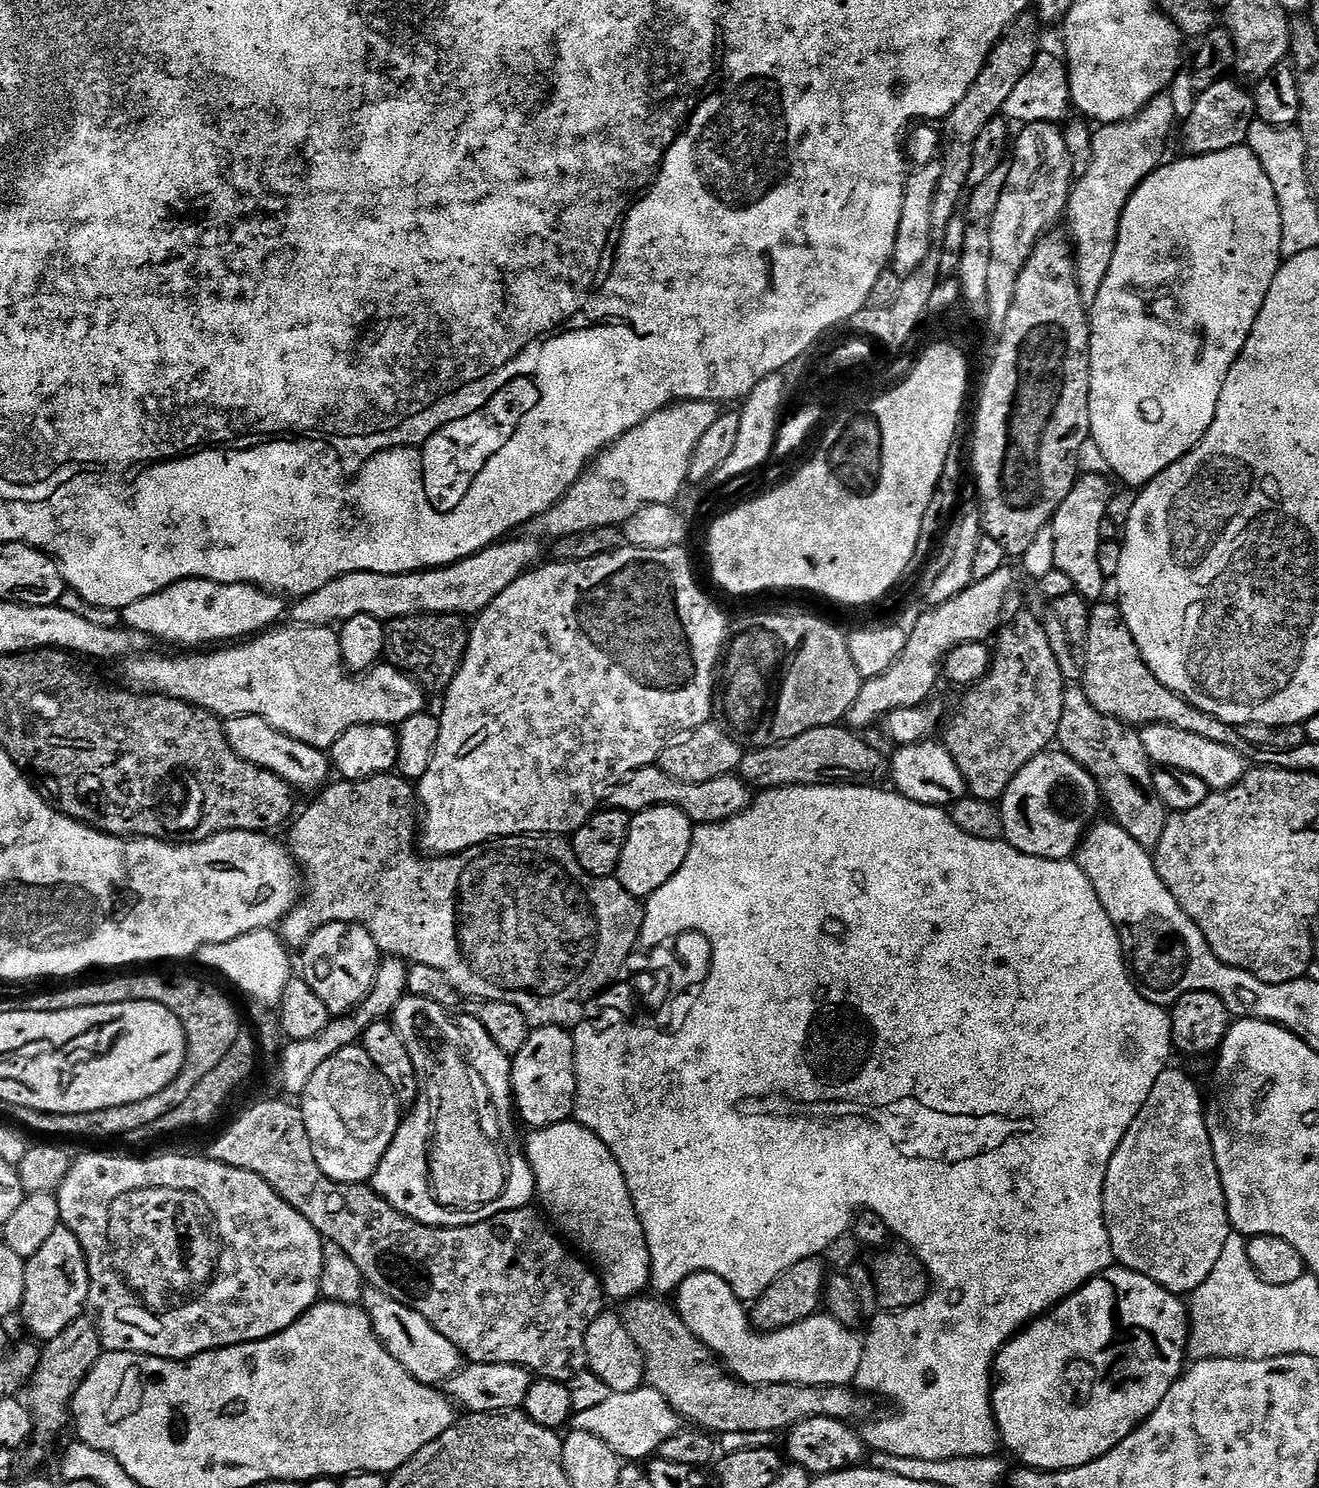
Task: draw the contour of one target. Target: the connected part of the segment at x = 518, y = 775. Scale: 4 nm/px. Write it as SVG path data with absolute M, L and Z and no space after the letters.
M625 546L617 552L586 558L582 562L544 562L506 586L506 590L502 590L502 594L498 594L498 598L494 598L494 602L490 602L490 606L471 621L464 660L448 691L442 696L444 709L438 712L438 746L434 750L434 758L430 758L430 770L426 770L418 782L418 804L423 815L424 812L428 815L425 820L423 817L418 828L418 844L425 853L453 856L456 852L487 844L489 840L503 840L505 836L571 837L591 816L596 815L612 789L638 770L653 767L662 750L666 750L673 740L713 719L712 687L718 684L718 665L730 631L727 618L696 585L692 564L684 551L683 547L642 550Z

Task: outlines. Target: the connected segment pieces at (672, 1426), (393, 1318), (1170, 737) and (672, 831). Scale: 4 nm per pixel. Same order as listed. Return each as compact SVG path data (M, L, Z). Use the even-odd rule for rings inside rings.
M641 1386L633 1392L613 1392L610 1398L606 1398L606 1402L601 1402L596 1408L575 1413L570 1424L577 1432L589 1432L602 1438L602 1442L606 1442L610 1450L614 1450L617 1456L628 1462L644 1462L655 1457L659 1453L662 1442L666 1442L666 1438L674 1438L674 1434L682 1430L680 1416L662 1398L662 1394L658 1394L658 1390L647 1386Z
M371 1286L365 1287L362 1307L368 1313L372 1328L376 1336L382 1342L384 1349L418 1382L433 1386L443 1385L452 1376L456 1375L462 1367L462 1357L458 1346L450 1342L418 1310L406 1306L402 1302L392 1300L390 1294L382 1294L382 1290Z
M1145 724L1139 729L1139 734L1153 765L1186 770L1203 780L1213 791L1232 788L1245 774L1246 761L1236 751L1218 742L1207 741L1198 734L1186 734L1186 730L1178 730L1169 724Z
M658 806L632 816L626 846L616 867L615 877L628 893L637 898L654 895L663 884L686 862L690 850L693 823L682 810Z

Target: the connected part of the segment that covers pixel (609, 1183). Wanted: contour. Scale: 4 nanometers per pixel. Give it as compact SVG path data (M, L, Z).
M575 1122L537 1128L531 1135L528 1148L526 1146L526 1155L536 1179L536 1196L541 1204L539 1207L546 1213L547 1219L577 1253L587 1257L599 1276L600 1283L604 1285L604 1294L609 1301L623 1302L641 1295L652 1279L652 1259L648 1257L646 1234L642 1230L642 1222L636 1217L634 1202L630 1198L630 1190L622 1174L622 1166L618 1166L606 1142L602 1142L598 1134Z

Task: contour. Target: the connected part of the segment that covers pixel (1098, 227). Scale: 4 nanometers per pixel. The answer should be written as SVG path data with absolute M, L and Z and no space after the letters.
M1168 94L1155 96L1134 118L1117 124L1101 124L1092 133L1094 155L1090 157L1090 166L1086 166L1086 174L1075 181L1069 192L1066 209L1076 282L1085 305L1094 303L1098 290L1102 290L1102 282L1106 282L1106 270L1110 270L1110 258L1114 258L1114 246L1118 242L1120 219L1134 190L1165 159L1172 127L1178 124L1170 97Z

